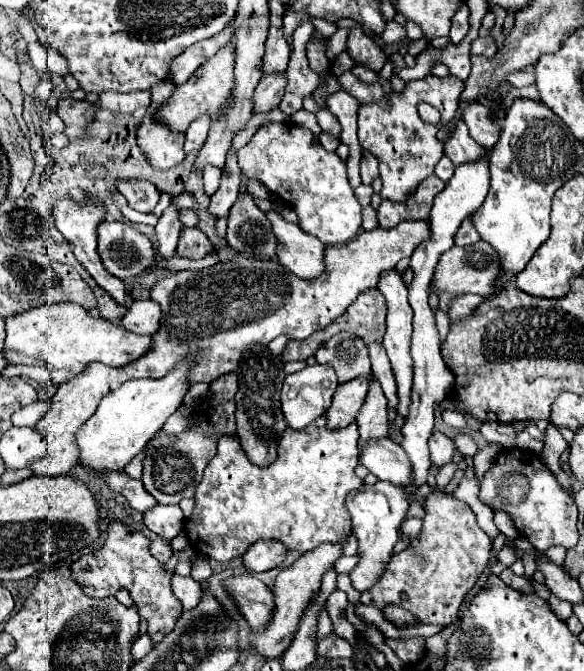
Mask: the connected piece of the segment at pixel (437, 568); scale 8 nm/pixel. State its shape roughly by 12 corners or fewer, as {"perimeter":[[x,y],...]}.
{"perimeter":[[445,491],[363,605],[449,625],[491,539]]}

